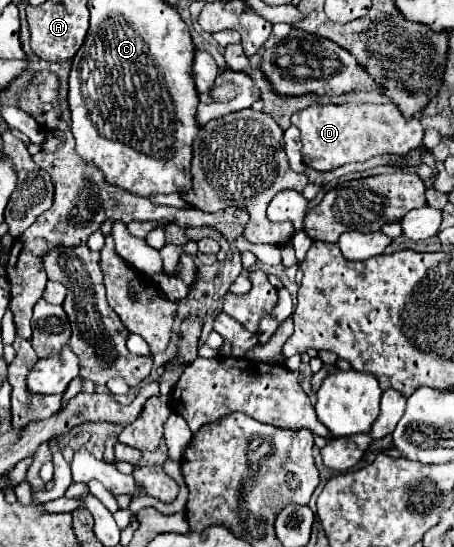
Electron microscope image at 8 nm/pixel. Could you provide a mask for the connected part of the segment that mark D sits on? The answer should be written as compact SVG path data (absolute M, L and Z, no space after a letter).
M316 104L296 112L292 116L292 124L300 130L304 164L318 172L330 172L348 162L364 162L378 154L406 154L420 146L424 136L424 128L418 118L406 120L396 104Z

